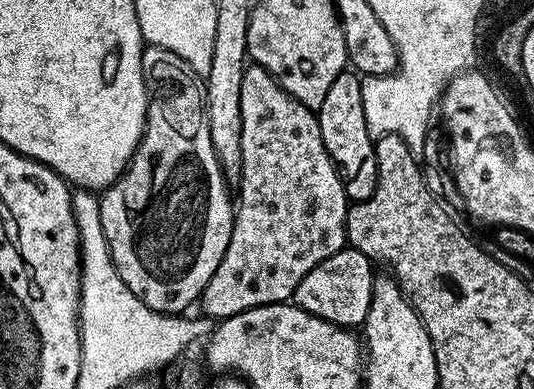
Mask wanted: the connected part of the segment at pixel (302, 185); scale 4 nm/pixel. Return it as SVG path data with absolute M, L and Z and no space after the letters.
M247 65L244 69L244 77L241 86L241 176L237 180L237 206L235 207L235 224L231 230L231 240L225 249L225 257L221 257L221 265L217 265L217 273L209 277L209 285L205 285L201 296L202 314L215 321L222 321L233 317L242 311L248 311L261 305L270 303L285 303L294 296L297 285L301 285L301 277L309 273L321 261L333 257L333 253L342 251L347 243L347 208L349 200L342 181L339 180L339 172L335 162L329 157L325 149L325 141L321 141L321 129L319 128L319 116L314 110L301 101L297 101L281 86L275 78L263 67Z

